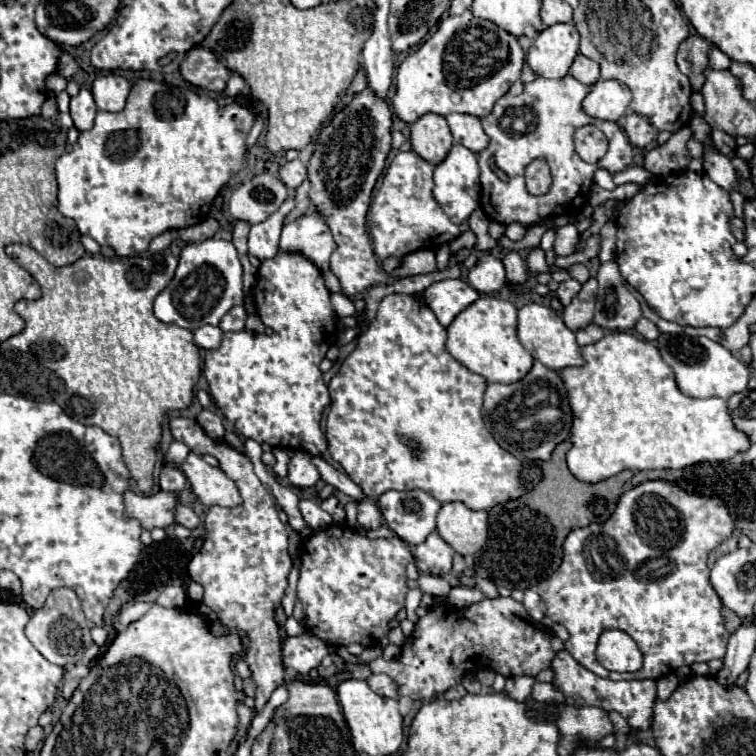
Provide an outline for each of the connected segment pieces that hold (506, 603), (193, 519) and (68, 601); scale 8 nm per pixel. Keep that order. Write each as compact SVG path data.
M512 597L482 599L460 611L448 603L440 603L418 619L396 661L378 657L370 663L370 669L372 673L390 675L398 683L400 695L408 695L410 699L432 699L442 691L460 685L468 673L480 669L492 669L504 677L536 677L550 667L556 655L550 647L550 635L550 629L542 623L536 623L534 627L524 605Z
M180 505L178 507L178 513L176 513L176 523L188 527L188 529L196 529L200 525L200 517L196 515L196 511L192 507L186 507L186 505Z
M66 587L54 589L50 593L46 605L32 613L32 617L26 625L26 637L50 663L60 665L64 669L78 665L82 661L86 649L92 645L90 625L82 613L82 605L80 605L78 595Z

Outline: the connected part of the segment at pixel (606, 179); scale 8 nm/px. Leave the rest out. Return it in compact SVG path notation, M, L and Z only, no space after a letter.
M598 169L598 173L594 175L594 181L596 181L596 185L600 185L602 189L608 189L608 191L614 191L614 189L616 189L614 179L612 179L610 173L606 173L604 169Z

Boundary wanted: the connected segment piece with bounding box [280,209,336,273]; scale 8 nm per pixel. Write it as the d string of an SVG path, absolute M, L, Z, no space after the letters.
M310 209L306 215L282 227L280 251L298 251L306 255L318 265L318 269L322 269L322 273L330 269L328 261L334 249L336 241L330 233L330 227L316 209Z

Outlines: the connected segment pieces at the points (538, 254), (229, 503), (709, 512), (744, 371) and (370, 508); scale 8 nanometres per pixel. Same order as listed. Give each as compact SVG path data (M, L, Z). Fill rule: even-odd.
M538 247L534 249L530 255L528 255L528 269L534 271L534 273L542 273L542 271L550 271L550 267L546 265L546 259L544 259L544 251Z
M190 453L182 461L182 471L188 477L192 493L204 507L236 507L242 503L236 483L220 467L208 465L200 455Z
M646 481L626 491L616 511L604 523L592 523L584 529L574 529L564 541L564 557L558 571L538 585L538 595L546 603L546 615L562 623L570 639L564 643L566 651L586 669L600 677L614 681L630 679L658 679L682 665L698 661L722 659L728 643L728 629L720 615L722 603L708 579L708 553L734 531L728 509L718 497L690 495L674 483ZM618 629L628 633L644 655L644 667L636 673L602 671L596 661L596 645L604 631Z
M660 335L658 349L664 361L674 369L676 383L682 393L690 397L722 397L728 399L748 387L750 371L734 357L728 349L708 337L688 337L688 335Z
M360 501L358 503L358 523L364 527L364 529L378 529L384 519L382 519L382 513L380 509L370 503L370 501Z

